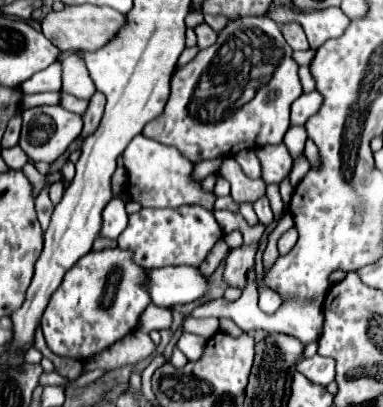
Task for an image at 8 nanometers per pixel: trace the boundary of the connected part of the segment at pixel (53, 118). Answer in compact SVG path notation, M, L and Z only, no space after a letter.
M37 106L37 108L29 108L29 110L23 110L23 130L21 130L19 146L23 148L23 152L31 160L39 160L39 162L51 164L81 134L81 128L83 128L81 116L77 116L73 112L67 112L61 106Z

